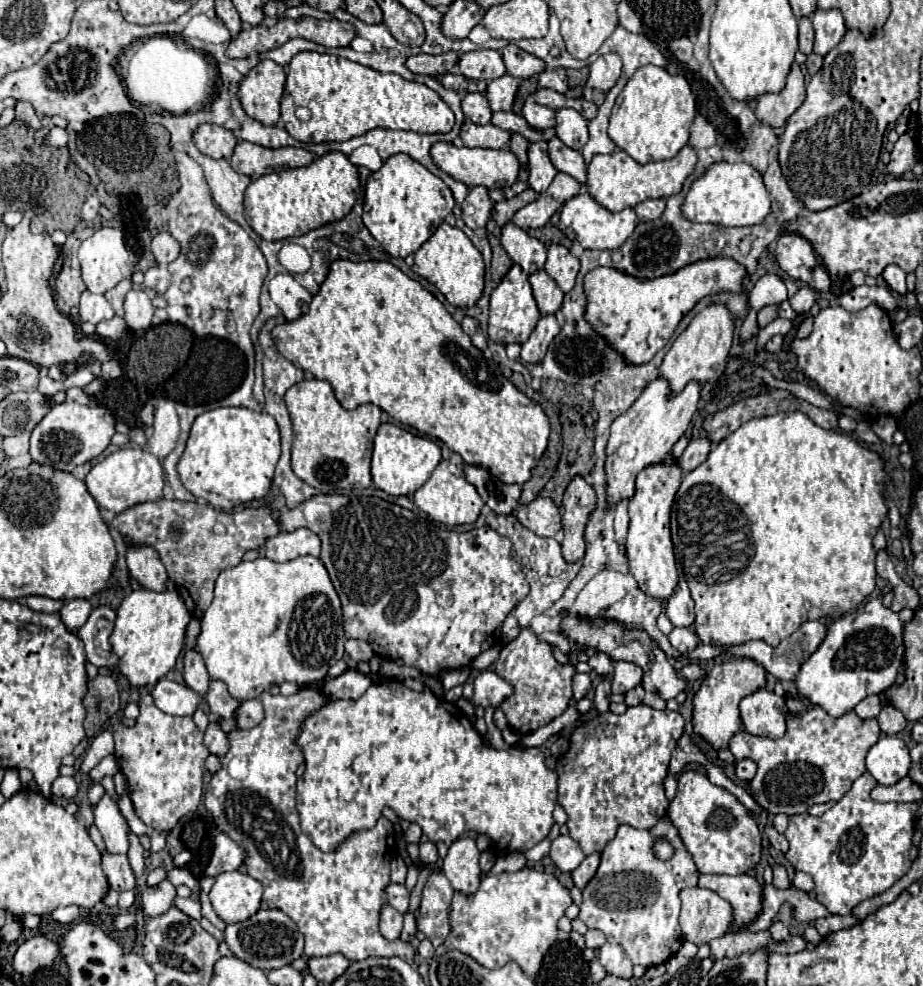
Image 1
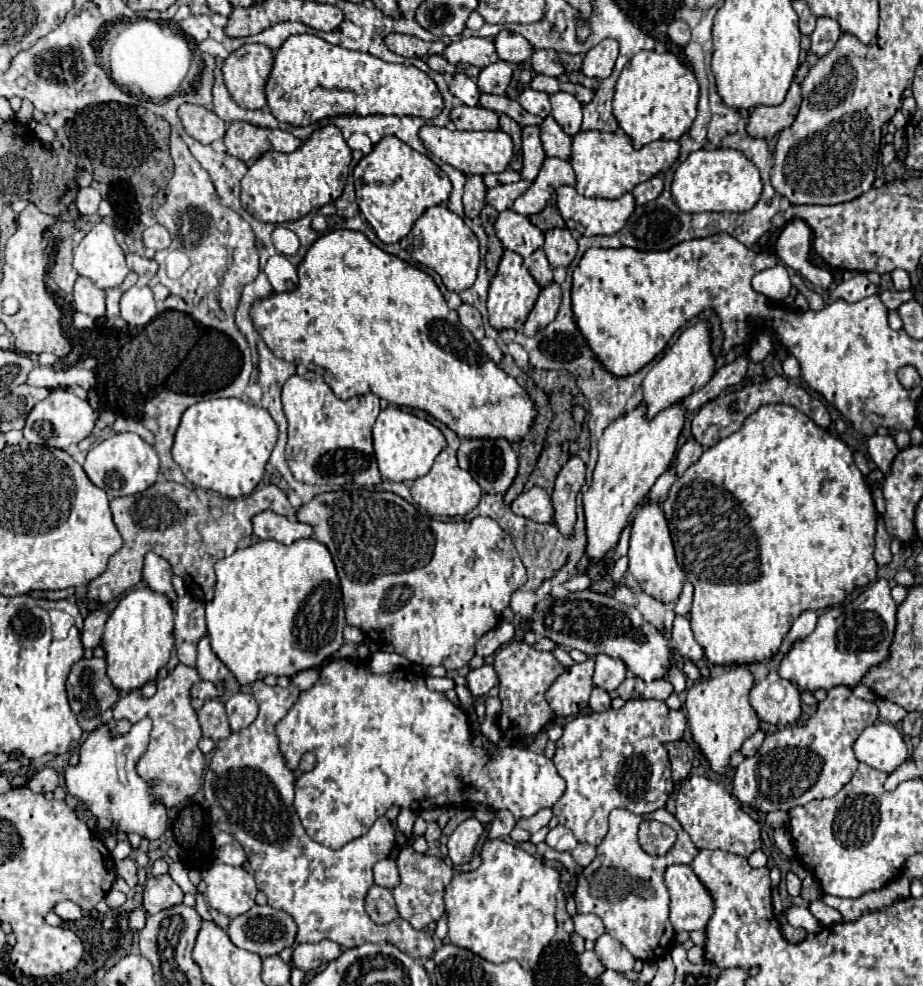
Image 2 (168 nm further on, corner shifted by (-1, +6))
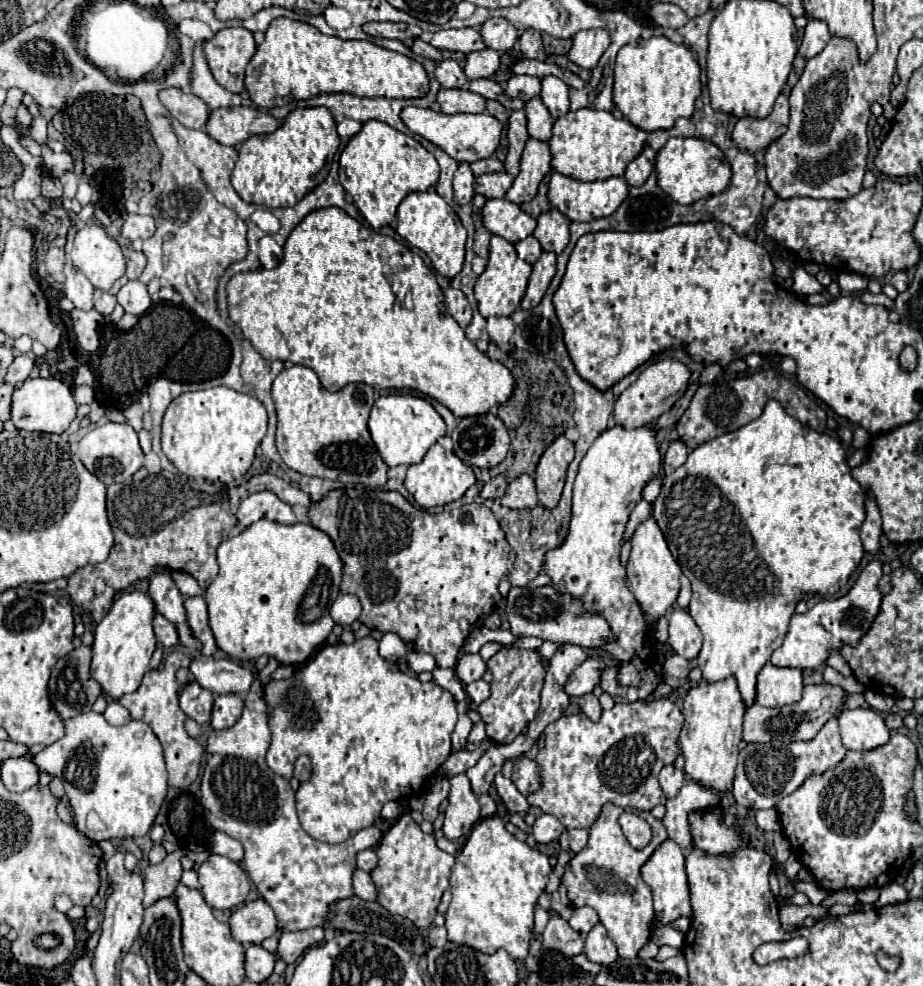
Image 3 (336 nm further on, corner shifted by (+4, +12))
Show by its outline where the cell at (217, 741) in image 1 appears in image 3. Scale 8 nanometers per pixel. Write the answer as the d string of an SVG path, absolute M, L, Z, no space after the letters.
M191 679L187 685L181 687L179 707L199 725L209 723L209 713L213 709L213 693L209 689L203 689L195 679Z

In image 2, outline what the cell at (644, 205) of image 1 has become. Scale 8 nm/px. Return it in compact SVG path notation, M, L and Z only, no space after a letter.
M654 177L646 183L640 183L638 187L634 187L632 195L638 205L646 205L646 203L658 199L658 195L662 195L662 177Z

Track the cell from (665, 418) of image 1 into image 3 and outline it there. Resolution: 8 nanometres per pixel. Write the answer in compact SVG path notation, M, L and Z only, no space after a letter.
M619 425L597 437L579 465L573 485L573 511L565 541L545 553L543 571L557 593L567 593L583 603L587 613L605 617L615 641L601 645L617 663L619 685L643 685L643 671L657 661L657 641L649 631L633 593L627 587L625 565L621 563L621 539L631 511L643 499L643 487L659 473L661 455L651 425L627 431Z

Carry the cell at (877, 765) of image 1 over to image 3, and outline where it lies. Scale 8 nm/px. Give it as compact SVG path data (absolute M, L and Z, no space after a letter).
M871 707L843 709L837 721L843 745L853 751L869 751L877 745L885 745L891 735L891 731L885 727L881 713Z

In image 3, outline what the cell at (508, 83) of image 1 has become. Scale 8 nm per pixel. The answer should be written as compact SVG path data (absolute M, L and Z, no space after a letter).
M481 49L473 51L465 57L465 75L467 79L481 79L481 77L493 77L493 73L499 69L499 53L493 49Z

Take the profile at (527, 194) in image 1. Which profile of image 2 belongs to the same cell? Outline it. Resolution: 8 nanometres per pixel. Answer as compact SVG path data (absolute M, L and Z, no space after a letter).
M524 179L518 181L518 183L512 183L512 185L498 185L494 189L488 189L486 193L486 203L492 205L496 211L506 211L514 205L514 201L524 195L528 191L530 183L526 183Z

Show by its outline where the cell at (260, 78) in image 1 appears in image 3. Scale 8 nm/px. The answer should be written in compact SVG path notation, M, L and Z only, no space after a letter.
M225 27L203 43L203 53L215 81L231 93L243 93L245 65L257 43L245 27Z

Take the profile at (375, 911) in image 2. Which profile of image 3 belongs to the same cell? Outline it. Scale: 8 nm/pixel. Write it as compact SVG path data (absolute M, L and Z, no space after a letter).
M363 869L353 871L353 891L355 891L357 897L361 897L365 901L375 901L375 897L377 897L369 873L363 871Z

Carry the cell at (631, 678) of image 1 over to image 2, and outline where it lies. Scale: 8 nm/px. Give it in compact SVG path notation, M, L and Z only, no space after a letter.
M608 655L596 657L596 673L594 673L596 687L602 687L610 693L610 691L618 689L626 677L628 677L628 667L622 659L614 659Z

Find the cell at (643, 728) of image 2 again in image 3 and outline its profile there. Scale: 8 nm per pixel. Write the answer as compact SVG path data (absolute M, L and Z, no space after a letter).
M655 699L649 703L617 703L613 709L603 711L597 723L589 721L583 713L561 717L549 725L549 747L541 749L535 757L541 771L541 787L527 795L529 805L541 807L545 813L555 815L565 829L589 829L599 817L605 803L613 803L625 809L651 811L655 805L663 805L667 799L661 793L657 775L661 767L671 765L679 755L677 737L683 725L681 709L669 699Z

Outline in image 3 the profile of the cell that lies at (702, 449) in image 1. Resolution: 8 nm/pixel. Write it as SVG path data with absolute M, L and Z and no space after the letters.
M671 441L669 449L667 449L665 457L663 457L663 471L665 471L665 475L669 475L677 467L681 467L687 461L687 457L689 457L689 449L685 447L685 443L683 441Z

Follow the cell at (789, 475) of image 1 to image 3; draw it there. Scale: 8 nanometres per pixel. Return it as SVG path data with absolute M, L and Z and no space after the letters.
M769 401L763 409L763 415L757 417L755 421L743 425L741 429L725 433L713 441L707 441L705 445L699 445L695 451L689 453L687 461L677 471L673 471L671 475L665 477L661 493L653 503L653 519L657 521L659 529L663 531L669 551L673 553L681 571L689 577L689 581L693 585L693 599L689 603L689 615L693 617L693 621L697 623L697 627L703 633L703 649L701 649L697 661L699 661L699 669L703 671L703 679L707 683L717 683L727 677L735 677L745 707L751 707L755 703L755 677L761 671L761 667L769 661L771 653L781 645L781 641L787 633L787 627L789 627L789 619L795 611L795 605L801 599L809 599L815 595L833 597L847 583L849 575L859 567L859 561L865 553L861 539L859 539L859 529L865 521L865 505L863 503L865 503L865 491L851 477L851 469L847 465L847 457L845 457L841 443L825 433L817 433L817 431L809 429L807 425L799 423L795 417L787 415L781 409L779 401Z

